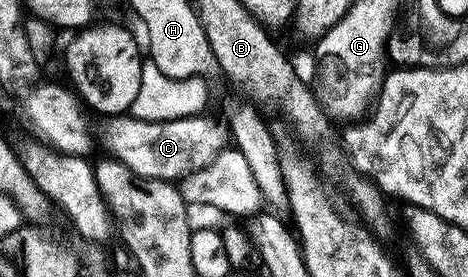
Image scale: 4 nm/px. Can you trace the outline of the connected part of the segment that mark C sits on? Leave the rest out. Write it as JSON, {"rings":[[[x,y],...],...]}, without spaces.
{"rings":[[[122,113],[106,122],[109,124],[105,127],[105,145],[110,156],[141,177],[181,181],[193,171],[203,170],[227,147],[226,128],[213,119],[205,118],[204,114],[199,114],[164,123],[143,121]]]}

